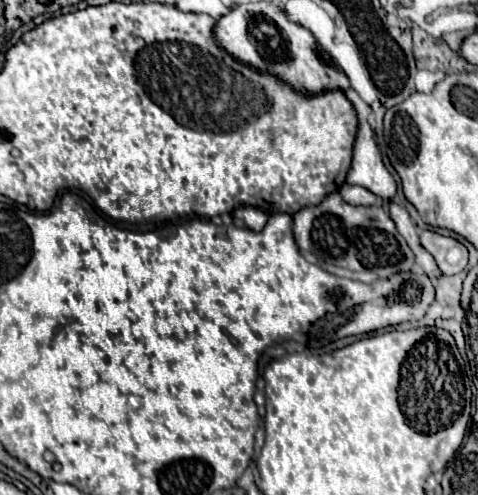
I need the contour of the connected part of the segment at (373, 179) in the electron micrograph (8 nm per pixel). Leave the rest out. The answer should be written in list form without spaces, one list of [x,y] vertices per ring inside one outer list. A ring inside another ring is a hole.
[[[352,89],[346,91],[346,97],[352,101],[358,113],[358,135],[354,143],[354,159],[352,159],[352,167],[348,171],[346,183],[366,187],[382,199],[392,199],[396,193],[396,183],[392,175],[388,173],[388,169],[384,167],[382,155],[372,139],[372,129],[368,125],[370,107]]]

